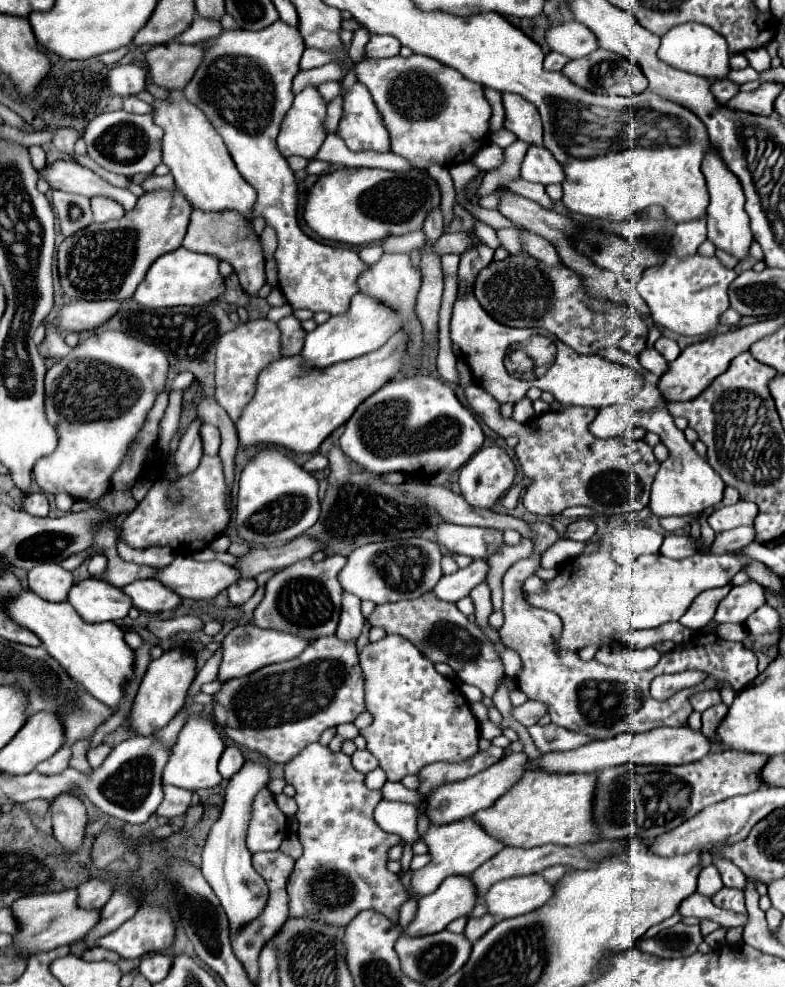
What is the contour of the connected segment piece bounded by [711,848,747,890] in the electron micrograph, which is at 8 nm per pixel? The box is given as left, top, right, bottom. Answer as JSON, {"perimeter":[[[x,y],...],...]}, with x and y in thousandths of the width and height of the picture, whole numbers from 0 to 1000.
{"perimeter":[[[908,859],[908,861],[906,861],[906,867],[908,867],[908,875],[916,879],[916,886],[918,886],[918,890],[921,890],[921,896],[929,898],[929,900],[949,902],[949,896],[952,896],[949,886],[946,886],[936,875],[931,875],[929,871],[913,869],[913,867],[911,867],[913,861],[916,861],[916,859]]]}

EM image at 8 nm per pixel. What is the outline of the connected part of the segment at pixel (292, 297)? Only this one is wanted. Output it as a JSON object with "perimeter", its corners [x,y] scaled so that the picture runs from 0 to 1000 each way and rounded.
{"perimeter":[[[353,20],[350,24],[320,32],[320,30],[284,30],[276,39],[259,41],[256,47],[261,49],[259,61],[241,81],[241,85],[233,89],[236,99],[259,111],[259,116],[266,120],[266,124],[274,128],[274,132],[282,136],[289,154],[294,156],[304,176],[327,193],[327,209],[325,219],[338,219],[338,225],[350,231],[353,235],[353,253],[350,263],[355,267],[355,294],[363,298],[366,306],[373,312],[391,312],[396,316],[419,316],[419,318],[439,318],[445,314],[447,302],[457,296],[455,282],[460,276],[470,274],[470,267],[462,267],[455,255],[434,249],[419,249],[406,247],[389,239],[378,227],[378,186],[373,180],[373,172],[368,170],[366,162],[353,154],[353,134],[355,124],[363,120],[366,111],[373,105],[373,93],[371,83],[373,77],[381,73],[381,61],[389,51],[389,43],[383,41],[383,34],[363,24],[361,20]]]}

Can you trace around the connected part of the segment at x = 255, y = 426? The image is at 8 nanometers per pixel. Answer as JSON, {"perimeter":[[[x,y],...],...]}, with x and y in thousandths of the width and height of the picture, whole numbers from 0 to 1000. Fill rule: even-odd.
{"perimeter":[[[507,335],[496,343],[496,349],[490,349],[480,357],[417,373],[389,375],[381,361],[358,363],[343,369],[327,383],[325,401],[310,413],[304,426],[299,428],[304,452],[315,454],[338,450],[358,452],[378,460],[401,458],[427,434],[447,424],[452,413],[465,403],[470,403],[508,377],[515,343],[513,336]]]}

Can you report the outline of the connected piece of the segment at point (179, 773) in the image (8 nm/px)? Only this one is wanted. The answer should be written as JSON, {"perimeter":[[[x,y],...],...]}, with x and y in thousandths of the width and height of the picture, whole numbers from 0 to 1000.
{"perimeter":[[[246,723],[228,742],[225,754],[220,756],[220,764],[208,780],[208,794],[220,794],[225,798],[236,798],[243,802],[279,796],[284,788],[276,782],[276,772],[279,772],[279,766],[284,764],[284,760],[287,760],[287,754],[284,754],[282,742],[271,734],[269,725]]]}

